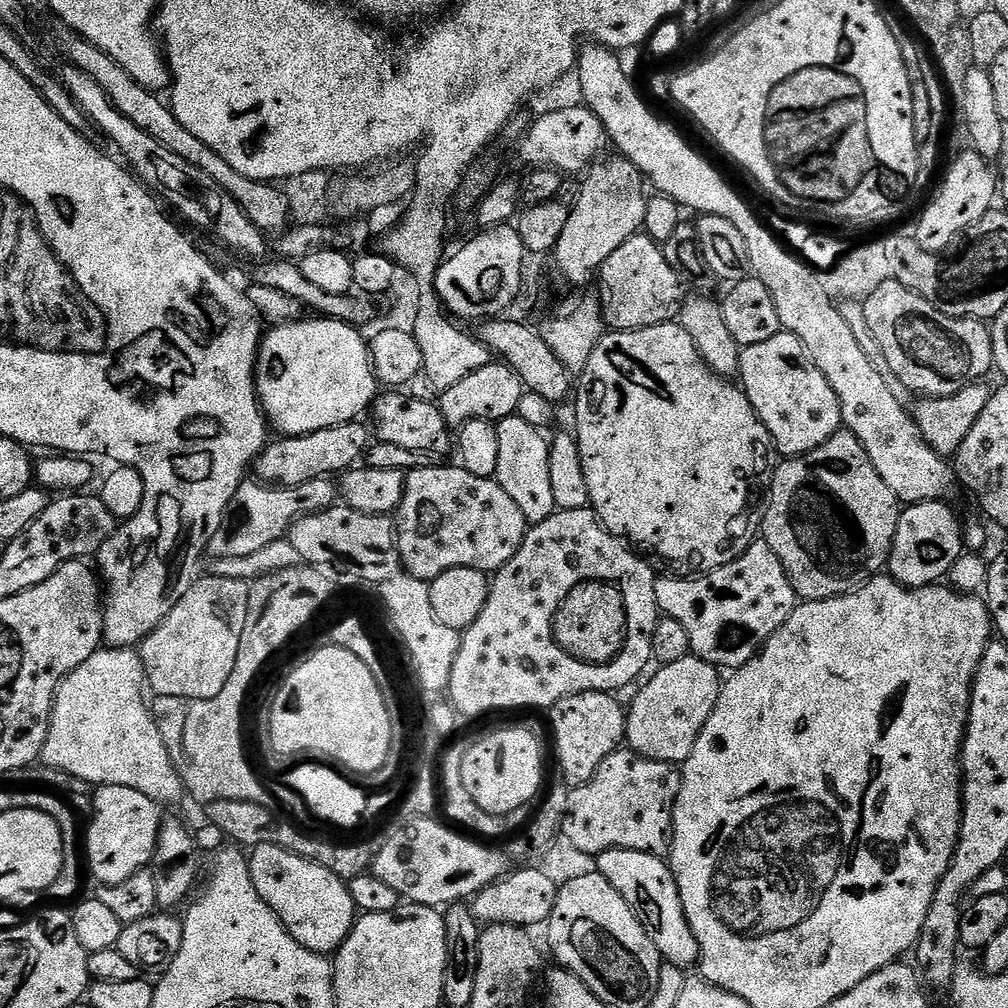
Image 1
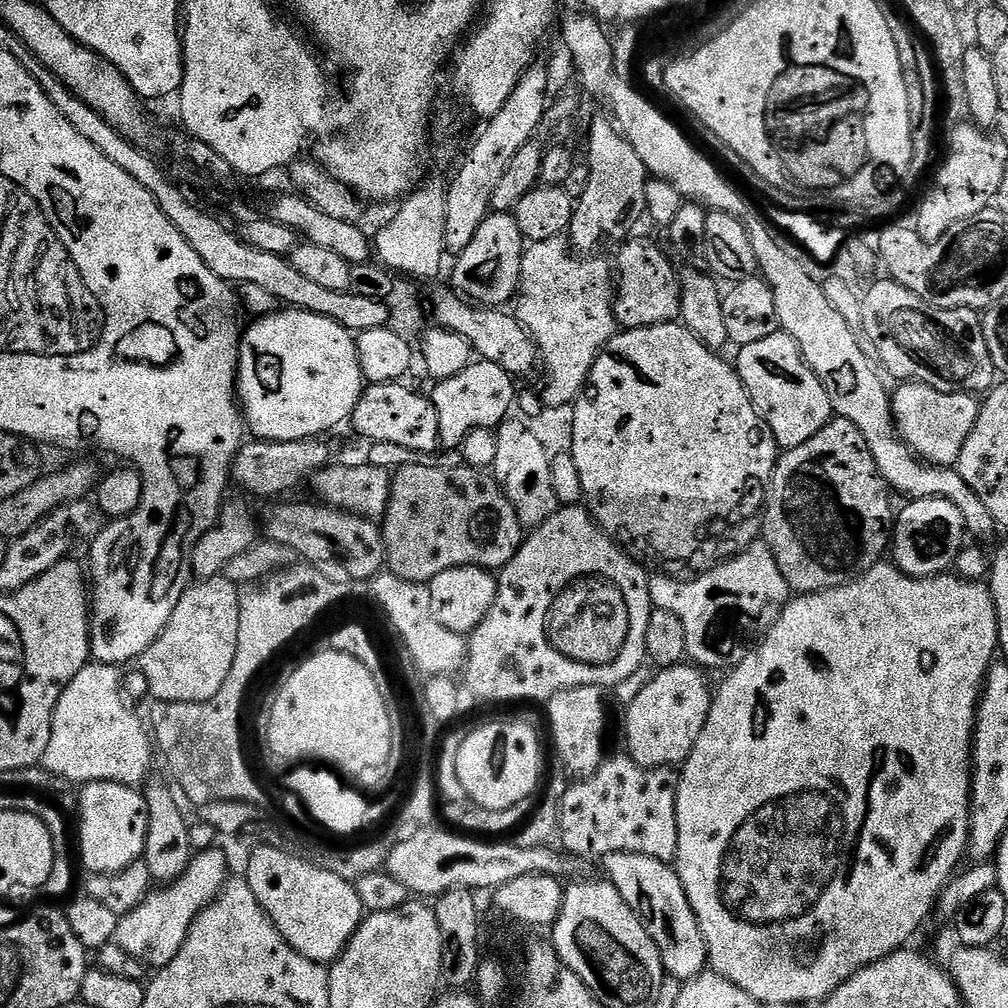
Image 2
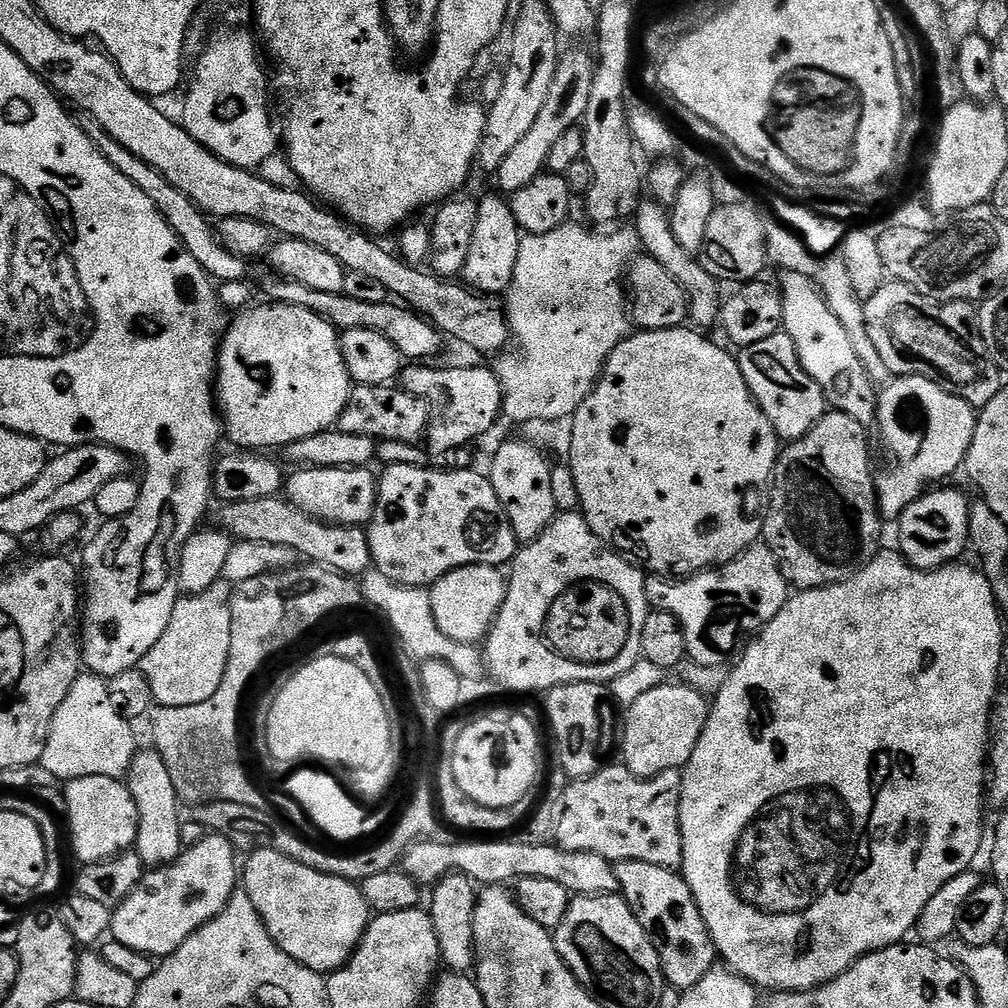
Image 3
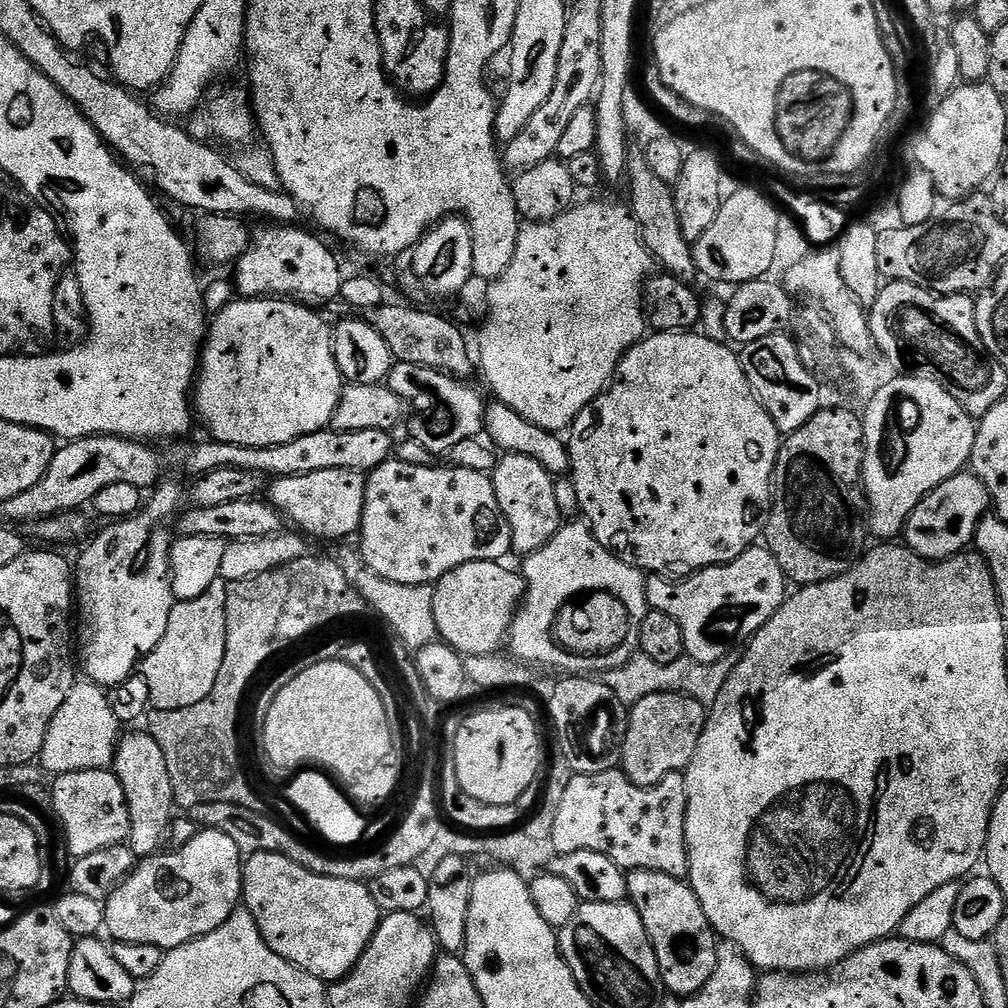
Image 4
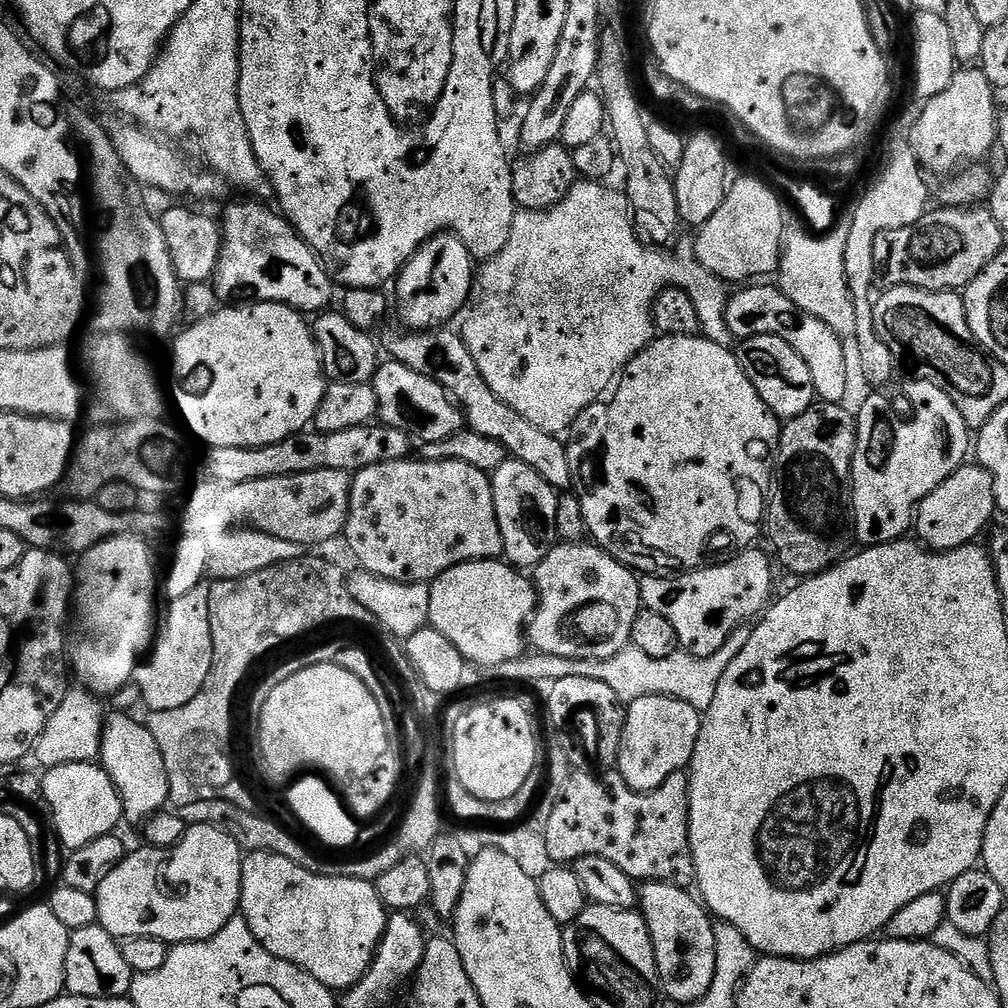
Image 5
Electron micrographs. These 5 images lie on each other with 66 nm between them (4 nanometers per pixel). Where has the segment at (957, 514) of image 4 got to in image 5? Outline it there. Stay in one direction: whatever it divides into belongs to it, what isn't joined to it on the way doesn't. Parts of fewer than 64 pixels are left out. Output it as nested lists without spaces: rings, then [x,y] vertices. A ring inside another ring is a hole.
[[[968,462],[946,477],[921,501],[915,509],[914,532],[919,543],[937,552],[949,552],[961,548],[963,544],[973,543],[977,539],[976,535],[991,522],[992,515],[997,515],[997,512],[994,482],[990,474],[979,464]]]

